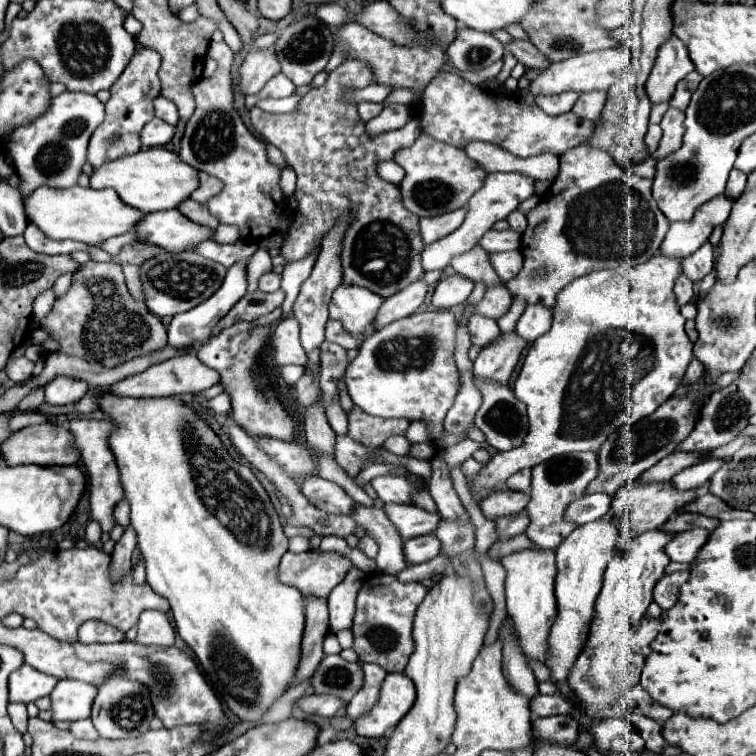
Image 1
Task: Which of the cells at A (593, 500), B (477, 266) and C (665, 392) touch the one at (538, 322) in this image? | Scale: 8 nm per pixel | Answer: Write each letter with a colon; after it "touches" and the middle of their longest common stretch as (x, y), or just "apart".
A: apart
B: apart
C: touches (546, 331)

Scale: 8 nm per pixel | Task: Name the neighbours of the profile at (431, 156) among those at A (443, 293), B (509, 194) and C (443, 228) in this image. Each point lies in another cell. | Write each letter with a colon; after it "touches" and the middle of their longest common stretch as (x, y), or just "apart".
A: apart
B: touches (478, 189)
C: touches (443, 212)

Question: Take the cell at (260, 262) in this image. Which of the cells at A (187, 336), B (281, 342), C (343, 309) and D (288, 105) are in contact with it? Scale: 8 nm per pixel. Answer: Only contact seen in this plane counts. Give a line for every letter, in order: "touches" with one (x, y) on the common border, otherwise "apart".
A: touches (246, 274)
B: apart
C: apart
D: apart

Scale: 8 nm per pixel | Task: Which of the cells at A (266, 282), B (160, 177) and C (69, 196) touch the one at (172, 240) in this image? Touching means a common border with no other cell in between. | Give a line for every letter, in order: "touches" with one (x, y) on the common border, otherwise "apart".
A: apart
B: touches (166, 209)
C: touches (138, 221)

